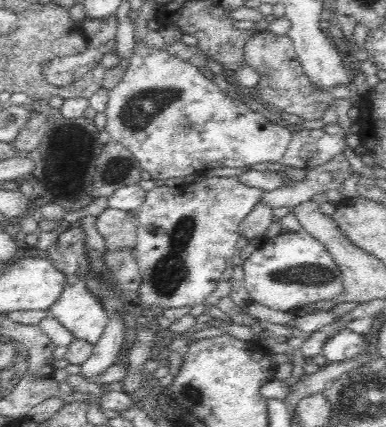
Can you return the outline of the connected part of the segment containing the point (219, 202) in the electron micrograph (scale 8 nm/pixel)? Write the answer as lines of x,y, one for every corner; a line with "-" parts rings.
200,176
191,181
186,181
184,185
178,187
168,187
168,186
155,186
151,190
147,191
144,203
137,209
137,221
136,221
136,239
135,245
133,247
137,264
139,265
139,270
141,273
141,283
140,288
136,294
138,301
146,307
147,309
159,307
160,310
166,311
166,309
175,309
185,306
196,306
202,304
208,296
210,296
214,290
217,288
224,271
228,267
233,267
231,264
232,257
236,256
236,244
238,239
241,237
239,227
241,226
241,221
245,220
248,215
251,214
251,211
254,209
254,206
261,201
262,196
264,195
263,189
258,189
257,187
248,187
243,183
238,181
236,176
232,177
211,177
207,178

